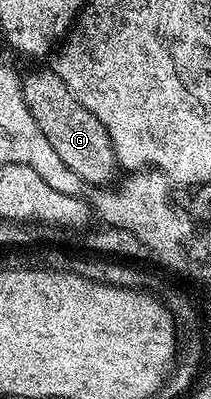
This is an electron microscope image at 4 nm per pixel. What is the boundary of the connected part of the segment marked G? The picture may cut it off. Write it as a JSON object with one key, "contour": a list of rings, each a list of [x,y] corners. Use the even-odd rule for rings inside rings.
{"contour":[[[54,69],[47,71],[31,71],[22,76],[23,96],[29,113],[33,113],[33,121],[45,133],[45,141],[53,145],[53,153],[77,173],[77,177],[84,184],[99,183],[95,185],[107,185],[117,172],[117,160],[115,150],[109,141],[109,135],[105,133],[105,127],[81,101],[61,81],[61,77]]]}

